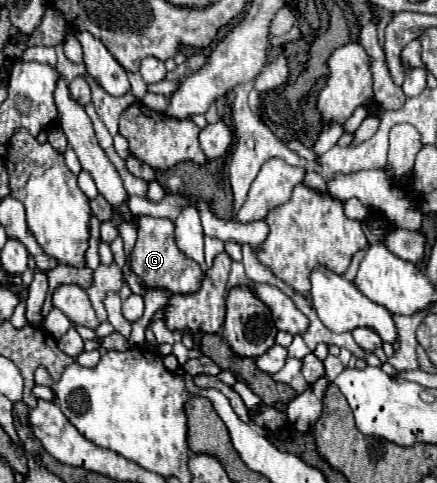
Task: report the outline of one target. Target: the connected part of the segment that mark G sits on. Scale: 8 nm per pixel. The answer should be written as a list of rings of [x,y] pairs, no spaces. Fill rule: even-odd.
[[[139,217],[139,237],[131,251],[131,271],[143,279],[147,289],[167,289],[171,293],[195,293],[201,287],[203,271],[197,261],[183,255],[175,243],[175,225],[169,219]]]

